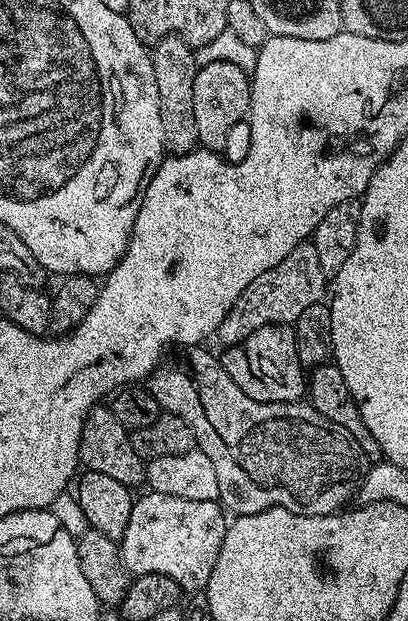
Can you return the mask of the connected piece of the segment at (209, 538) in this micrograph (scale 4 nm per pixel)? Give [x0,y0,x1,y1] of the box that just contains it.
[118,490,229,592]

